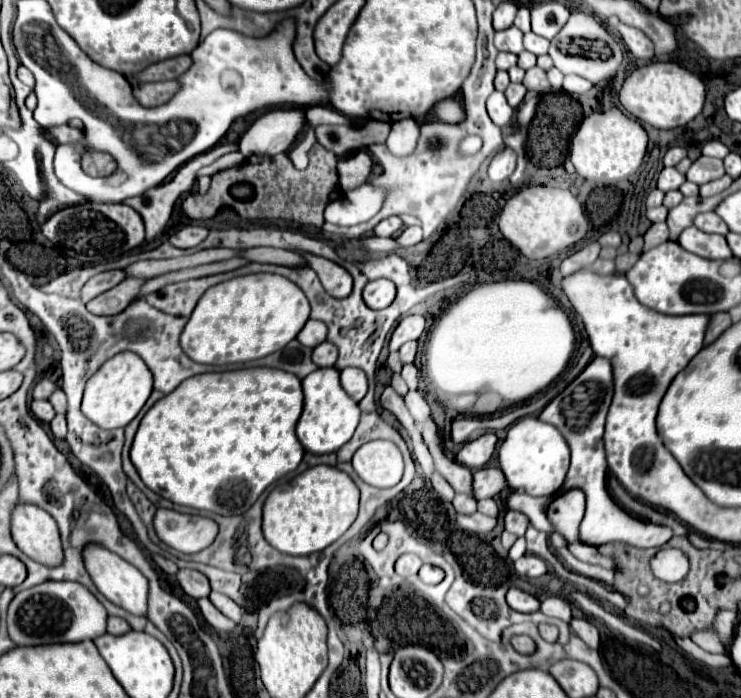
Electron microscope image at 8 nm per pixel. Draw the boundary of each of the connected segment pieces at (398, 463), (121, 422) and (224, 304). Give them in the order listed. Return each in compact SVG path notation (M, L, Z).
M390 440L366 442L352 458L356 474L370 486L392 488L400 482L404 460L398 446Z
M122 352L104 362L100 370L86 382L82 414L90 422L98 424L98 428L102 430L126 428L146 404L150 392L152 392L152 372L144 364L144 360L138 358L138 354L134 352Z
M248 274L204 292L180 334L180 346L198 364L242 364L282 350L296 338L308 316L310 304L296 284L278 274Z

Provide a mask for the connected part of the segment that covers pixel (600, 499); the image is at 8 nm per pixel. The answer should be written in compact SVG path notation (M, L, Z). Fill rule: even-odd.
M596 356L586 366L586 370L542 410L538 418L548 424L554 424L562 432L572 450L572 464L566 474L562 490L580 488L586 494L586 514L580 524L580 540L590 546L624 542L634 548L662 548L672 538L672 530L666 526L654 526L650 522L634 520L610 498L606 490L606 458L604 458L602 434L604 434L606 414L612 404L612 396L614 396L612 364L610 360Z

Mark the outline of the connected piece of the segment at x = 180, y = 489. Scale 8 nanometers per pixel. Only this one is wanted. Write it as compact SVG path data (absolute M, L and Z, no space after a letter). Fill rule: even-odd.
M278 368L192 376L146 412L130 458L142 482L174 504L222 516L244 514L272 482L300 466L304 448L294 428L302 404L300 380Z

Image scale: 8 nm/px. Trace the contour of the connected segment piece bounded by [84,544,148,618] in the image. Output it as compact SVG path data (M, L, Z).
M96 544L88 546L84 550L84 562L86 562L86 570L92 576L100 594L104 594L112 604L124 608L126 612L148 618L148 580L138 568L134 568L130 562L122 560L120 556L108 552L106 548L96 546Z

